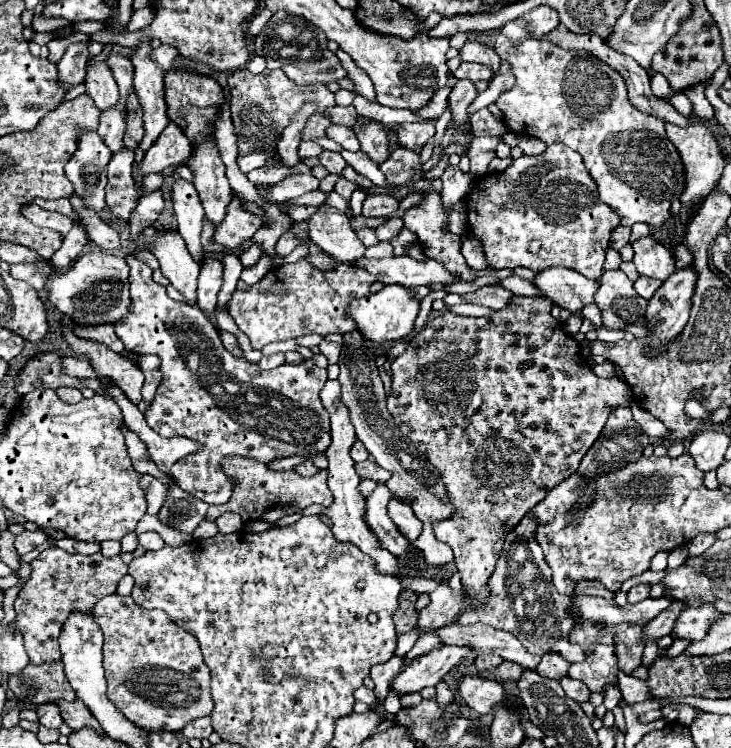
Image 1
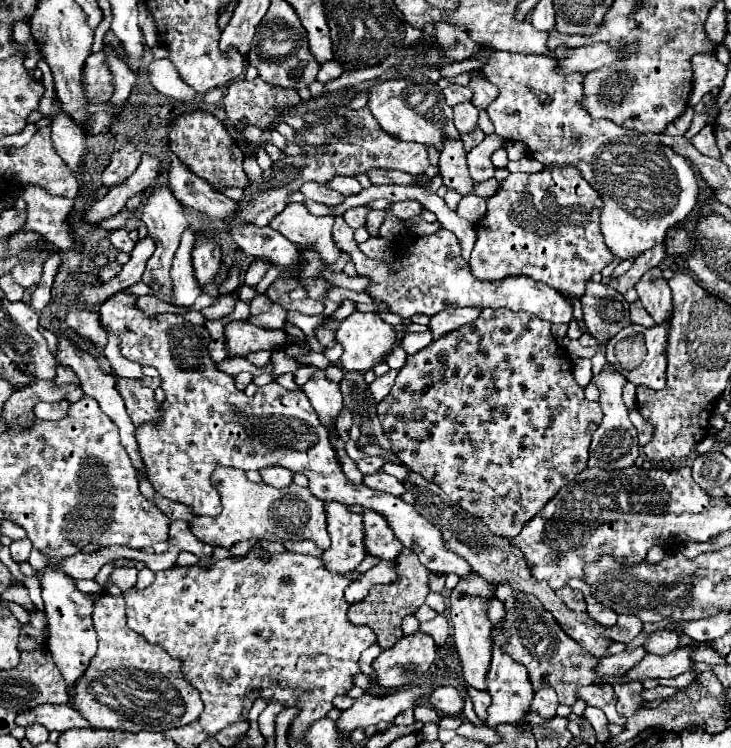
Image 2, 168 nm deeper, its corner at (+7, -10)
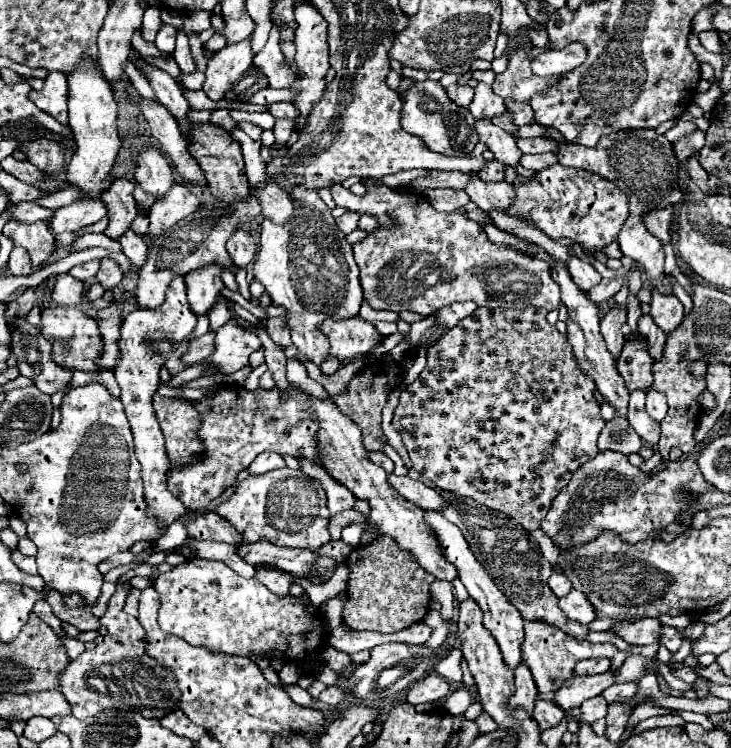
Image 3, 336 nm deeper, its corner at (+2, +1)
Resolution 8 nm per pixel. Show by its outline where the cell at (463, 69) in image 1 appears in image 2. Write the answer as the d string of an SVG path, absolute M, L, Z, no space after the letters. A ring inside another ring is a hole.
M451 83L449 87L443 89L443 95L445 95L445 101L447 101L451 107L455 107L455 105L471 99L471 87L463 87L463 85Z

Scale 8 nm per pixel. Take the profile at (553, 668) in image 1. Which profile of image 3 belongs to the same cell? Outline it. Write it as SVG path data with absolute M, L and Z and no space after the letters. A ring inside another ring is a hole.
M536 700L536 708L534 708L532 716L538 722L540 730L548 730L548 728L560 724L564 712L552 700L548 700L548 702L546 700Z

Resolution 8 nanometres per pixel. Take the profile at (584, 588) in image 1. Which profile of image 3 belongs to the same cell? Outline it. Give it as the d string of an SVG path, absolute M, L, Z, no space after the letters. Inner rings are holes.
M554 572L554 574L550 576L548 584L550 584L550 590L552 590L558 598L566 596L566 594L572 590L572 584L566 580L566 576L560 576L558 572Z

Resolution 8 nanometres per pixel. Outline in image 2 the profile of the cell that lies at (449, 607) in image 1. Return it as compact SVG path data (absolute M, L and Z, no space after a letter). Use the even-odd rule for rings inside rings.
M413 633L401 637L391 649L383 651L375 667L375 683L387 689L401 689L413 685L421 673L427 673L435 659L435 641L427 633Z

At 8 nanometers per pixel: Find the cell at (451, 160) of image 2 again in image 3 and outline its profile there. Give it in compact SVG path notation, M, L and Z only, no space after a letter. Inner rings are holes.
M470 174L470 182L466 186L466 194L472 198L474 204L478 204L480 210L492 212L492 210L508 210L508 204L512 204L512 184L508 182L482 182L478 174Z

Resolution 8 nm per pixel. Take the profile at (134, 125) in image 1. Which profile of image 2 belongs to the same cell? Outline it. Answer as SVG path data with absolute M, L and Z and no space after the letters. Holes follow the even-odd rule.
M133 141L123 143L123 147L111 155L111 163L103 171L103 185L113 187L121 183L137 169L139 159L141 159L141 151L137 151L135 143Z

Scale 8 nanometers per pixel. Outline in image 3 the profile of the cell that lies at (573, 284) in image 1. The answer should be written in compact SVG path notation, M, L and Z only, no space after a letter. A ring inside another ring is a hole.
M362 180L366 186L364 196L354 196L350 190L342 186L332 186L332 196L334 202L348 212L358 212L358 214L370 214L378 220L378 228L370 232L364 240L356 242L352 246L354 250L354 260L360 268L360 282L364 290L364 300L374 308L374 310L394 310L394 312L418 312L418 314L434 314L440 308L454 304L454 302L464 302L472 300L478 306L486 308L546 308L546 310L556 310L560 306L560 288L558 284L550 278L548 262L530 258L530 256L520 256L520 252L508 248L508 246L498 246L488 240L484 228L470 220L466 216L466 210L454 210L454 212L438 212L430 206L428 200L418 198L412 192L406 190L394 190L388 188L382 180Z

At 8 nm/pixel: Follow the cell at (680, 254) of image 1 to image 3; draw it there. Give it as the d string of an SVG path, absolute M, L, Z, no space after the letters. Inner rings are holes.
M666 274L666 277L668 278L668 280L670 280L670 282L672 282L673 288L674 288L674 293L684 306L684 315L689 314L693 308L693 301L692 301L691 297L682 288L682 286L680 286L680 284L678 284L678 282L676 282L676 279L673 276Z

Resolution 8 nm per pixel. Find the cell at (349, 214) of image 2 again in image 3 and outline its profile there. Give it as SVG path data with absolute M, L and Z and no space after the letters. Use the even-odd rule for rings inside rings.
M346 212L346 214L342 214L340 218L336 218L336 224L338 224L338 228L344 232L344 234L350 234L352 230L356 230L356 226L358 226L358 214L356 212Z

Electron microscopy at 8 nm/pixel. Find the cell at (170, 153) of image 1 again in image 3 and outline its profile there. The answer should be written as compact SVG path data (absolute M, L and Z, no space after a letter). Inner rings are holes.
M76 200L70 206L58 208L50 220L52 234L76 232L106 216L106 204L102 200Z

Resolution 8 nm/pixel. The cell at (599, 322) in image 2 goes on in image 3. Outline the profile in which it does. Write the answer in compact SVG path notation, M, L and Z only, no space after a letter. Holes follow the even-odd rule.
M570 256L568 270L572 274L572 280L580 286L582 292L586 292L588 288L600 284L600 280L602 280L602 276L596 272L596 268L592 264L588 264L588 262L584 262L584 260L576 258L576 256Z

